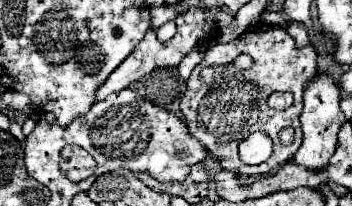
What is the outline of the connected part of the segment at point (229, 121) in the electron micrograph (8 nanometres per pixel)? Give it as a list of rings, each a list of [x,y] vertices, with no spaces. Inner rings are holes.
[[[259,22],[259,24],[253,24],[251,30],[245,30],[237,40],[231,40],[227,44],[215,44],[207,48],[205,54],[209,54],[211,58],[193,68],[187,82],[187,90],[181,98],[181,112],[185,116],[185,124],[189,132],[207,148],[209,156],[219,160],[221,168],[229,168],[239,174],[267,174],[271,170],[285,166],[293,158],[293,154],[299,150],[299,144],[301,144],[299,114],[303,110],[303,90],[307,82],[311,82],[317,74],[317,62],[315,62],[317,54],[313,46],[297,48],[295,40],[285,30],[277,30],[273,26],[265,26],[263,22]],[[241,52],[249,54],[255,64],[249,70],[229,70],[229,84],[213,82],[213,86],[207,86],[199,80],[199,72],[203,70],[203,66],[231,62]],[[277,90],[291,92],[295,98],[293,106],[289,106],[283,112],[271,110],[265,102],[267,96]],[[285,126],[295,128],[295,142],[291,146],[283,146],[277,138],[277,132]],[[255,130],[263,130],[273,140],[273,154],[267,162],[249,166],[239,160],[237,144]]]

